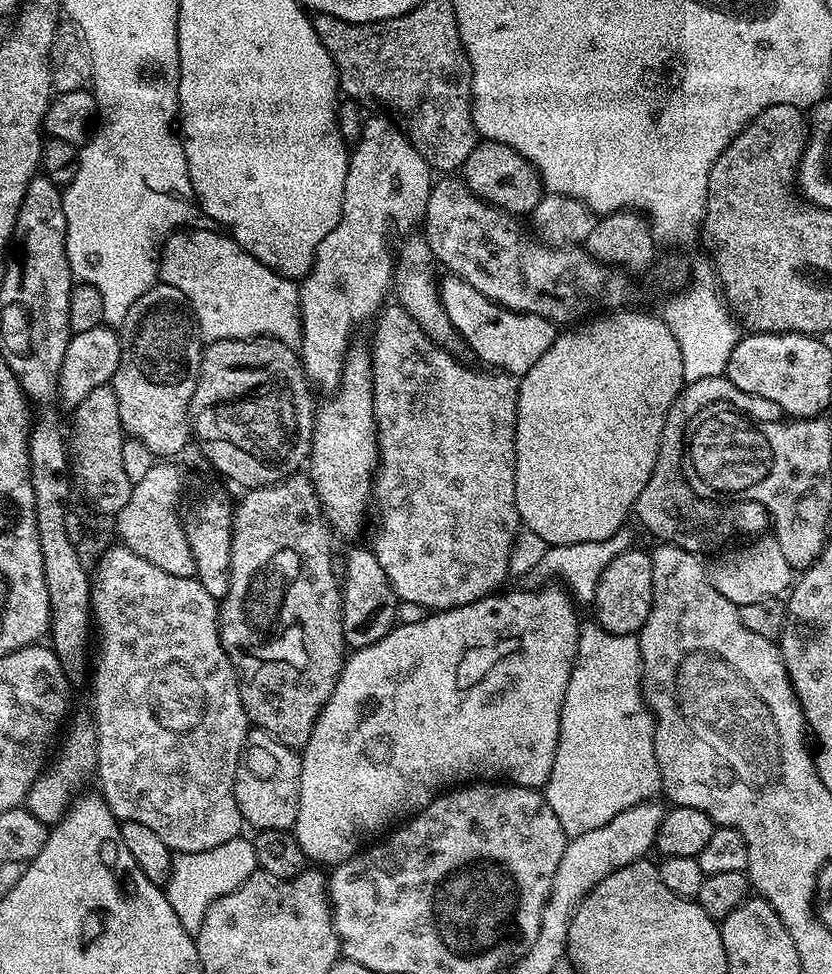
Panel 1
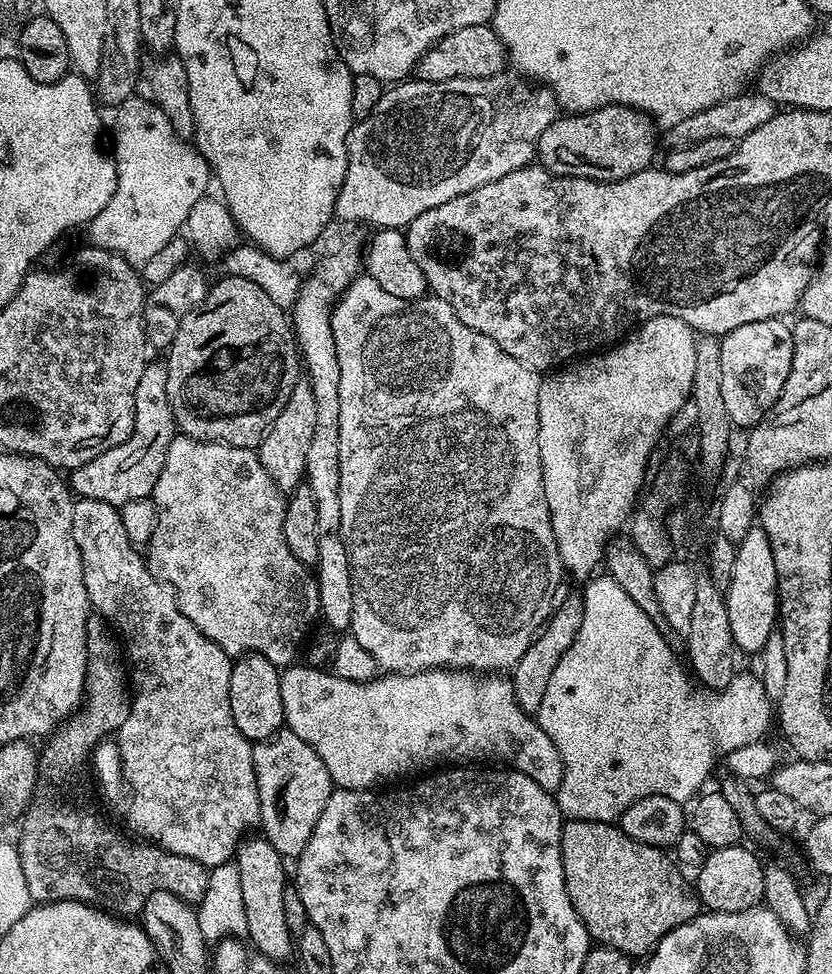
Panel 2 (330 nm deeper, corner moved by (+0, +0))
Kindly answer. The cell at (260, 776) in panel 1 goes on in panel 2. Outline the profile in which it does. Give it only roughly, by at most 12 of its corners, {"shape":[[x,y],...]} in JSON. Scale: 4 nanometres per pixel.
{"shape":[[298,734],[253,743],[259,827],[298,858],[332,779]]}

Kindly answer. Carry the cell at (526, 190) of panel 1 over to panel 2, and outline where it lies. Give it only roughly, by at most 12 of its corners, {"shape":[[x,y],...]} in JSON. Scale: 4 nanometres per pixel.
{"shape":[[628,104],[564,114],[539,167],[621,180],[653,167],[653,117]]}

